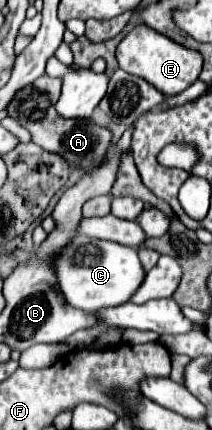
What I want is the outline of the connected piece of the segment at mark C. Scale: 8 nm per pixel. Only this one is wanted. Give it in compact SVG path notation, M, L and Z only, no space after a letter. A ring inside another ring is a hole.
M77 235L57 257L57 281L65 301L81 311L97 313L105 307L127 303L145 279L145 269L133 247Z

